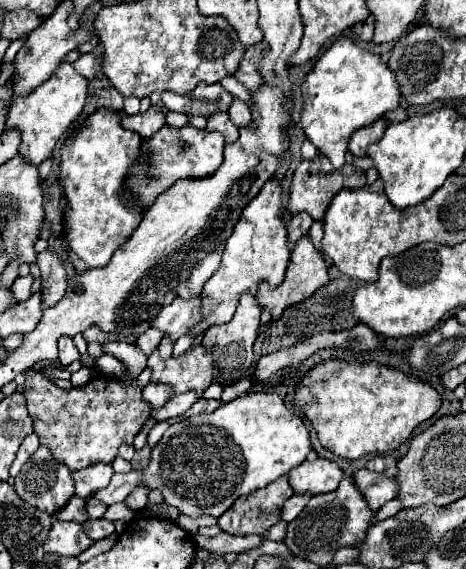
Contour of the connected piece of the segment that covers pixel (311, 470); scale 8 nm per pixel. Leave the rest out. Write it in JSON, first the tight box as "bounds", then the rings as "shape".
{"bounds":[290,459,342,495],"shape":[[[314,459],[314,461],[304,461],[302,465],[294,467],[290,473],[290,485],[298,493],[310,491],[312,495],[318,493],[328,493],[334,491],[342,479],[342,469],[328,461],[328,459]]]}

